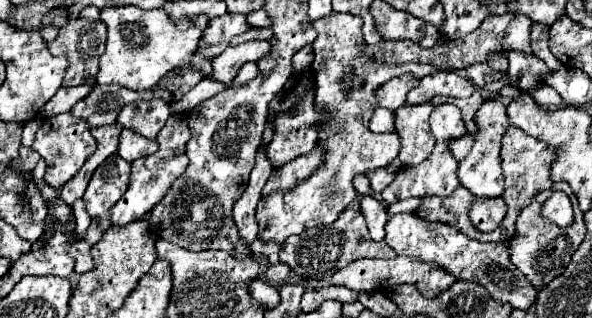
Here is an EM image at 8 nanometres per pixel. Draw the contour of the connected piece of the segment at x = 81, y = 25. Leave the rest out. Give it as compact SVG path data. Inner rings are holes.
M73 19L59 29L55 41L47 45L49 53L69 59L63 85L81 85L99 69L99 57L105 51L107 27L103 21ZM79 45L79 47L77 47Z

